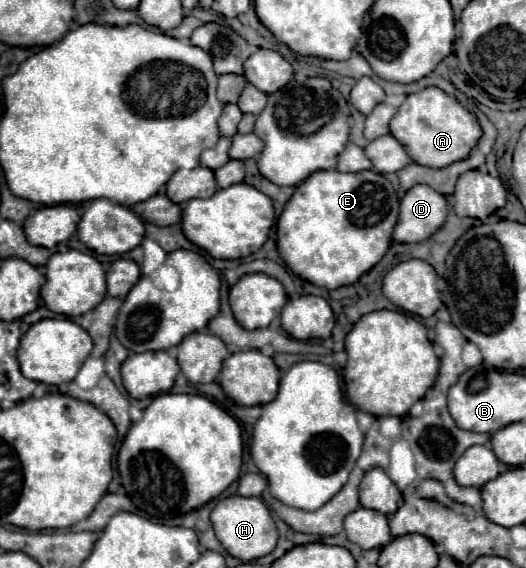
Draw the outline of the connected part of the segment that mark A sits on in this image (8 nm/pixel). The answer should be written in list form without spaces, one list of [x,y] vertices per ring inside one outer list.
[[[429,86],[415,94],[409,94],[393,116],[391,134],[407,148],[407,154],[421,166],[445,168],[453,162],[465,160],[471,148],[481,138],[481,126],[477,116],[463,108],[453,96],[445,94],[441,88]]]

